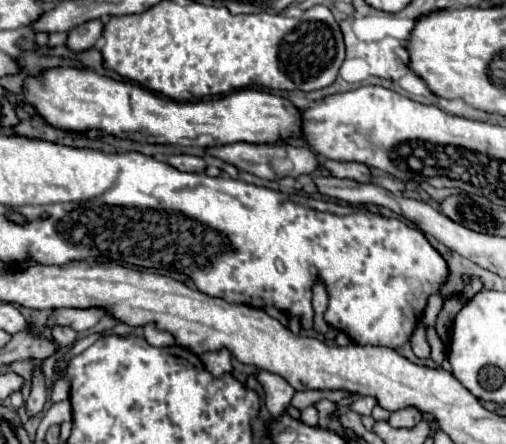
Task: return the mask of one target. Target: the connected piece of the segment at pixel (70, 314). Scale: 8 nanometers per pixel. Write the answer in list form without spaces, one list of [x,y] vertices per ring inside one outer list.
[[[89,307],[89,309],[55,309],[55,313],[51,315],[49,323],[55,325],[69,325],[75,331],[87,331],[91,327],[95,327],[99,323],[99,319],[105,315],[107,311],[103,307]]]

